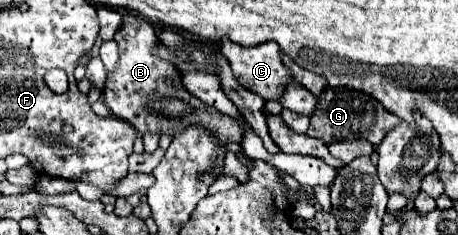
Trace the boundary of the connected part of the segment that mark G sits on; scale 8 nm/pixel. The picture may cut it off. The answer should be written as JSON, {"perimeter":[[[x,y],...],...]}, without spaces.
{"perimeter":[[[327,87],[325,93],[317,97],[315,113],[311,115],[311,125],[307,129],[309,137],[321,139],[325,145],[331,145],[331,141],[345,141],[345,139],[367,139],[373,145],[379,145],[381,139],[387,135],[391,127],[395,127],[399,121],[393,113],[387,113],[379,101],[375,101],[367,93],[359,93],[355,89],[331,89]]]}

